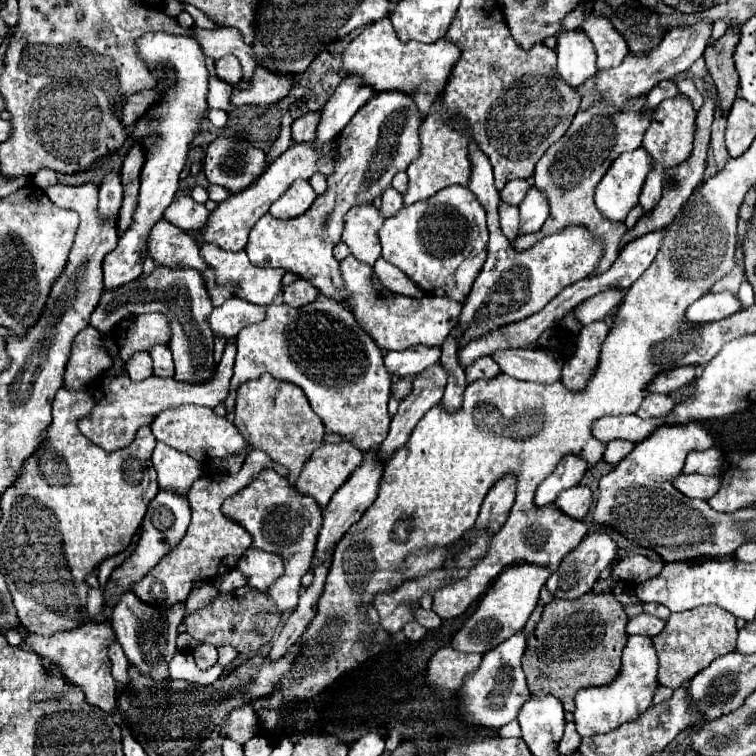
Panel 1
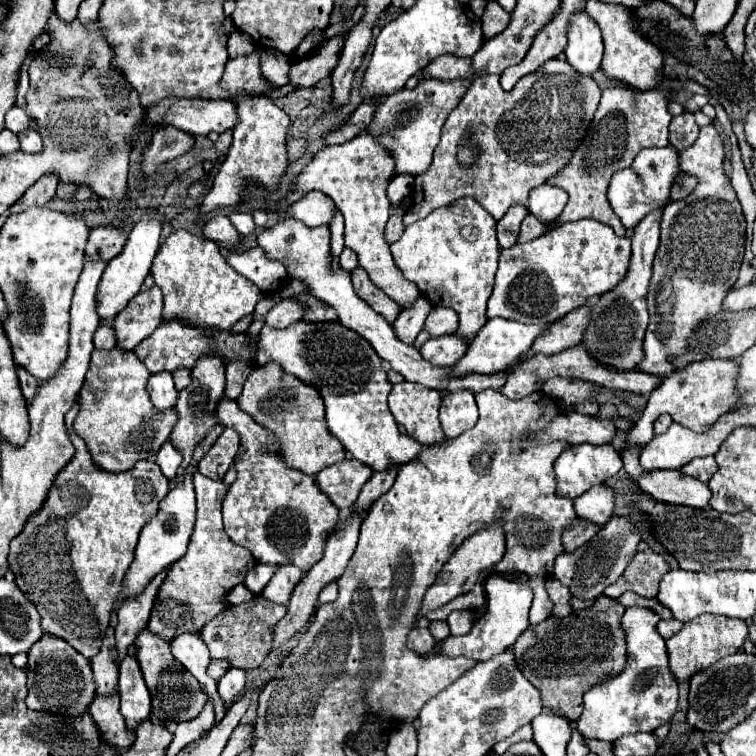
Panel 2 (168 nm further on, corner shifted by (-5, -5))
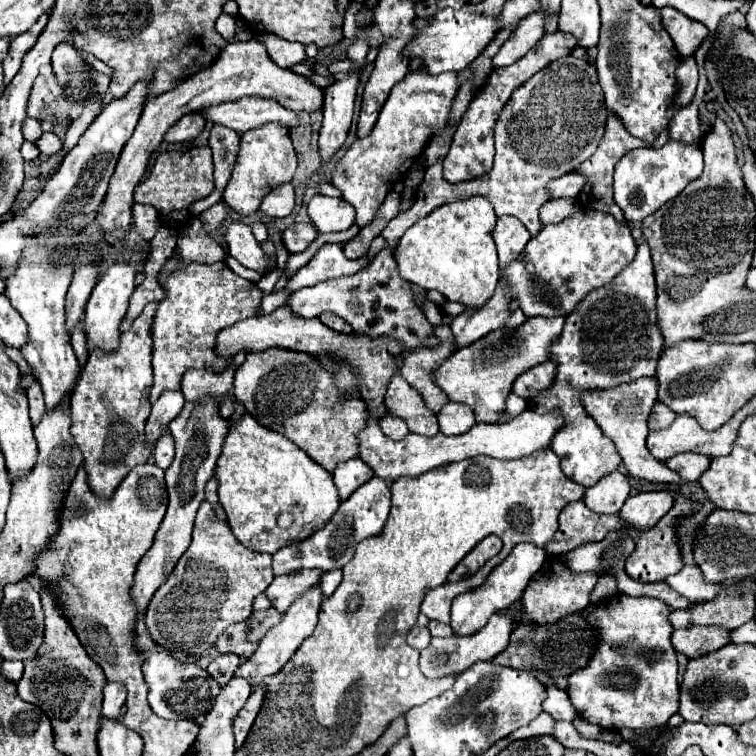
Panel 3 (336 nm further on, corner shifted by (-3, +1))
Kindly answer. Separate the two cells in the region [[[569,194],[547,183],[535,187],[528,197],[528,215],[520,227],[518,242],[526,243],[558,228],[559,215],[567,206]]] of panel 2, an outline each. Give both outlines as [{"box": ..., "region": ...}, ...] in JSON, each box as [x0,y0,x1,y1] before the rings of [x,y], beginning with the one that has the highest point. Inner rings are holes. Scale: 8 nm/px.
[{"box":[528,183,569,222],"region":[[[545,183],[530,191],[528,213],[544,222],[556,221],[567,206],[568,199],[569,194],[566,191]]]},{"box":[518,213,558,243],"region":[[[528,213],[520,227],[518,242],[526,243],[527,241],[540,237],[543,234],[547,234],[548,231],[556,229],[558,226],[558,220],[544,222],[541,221],[539,217],[535,217],[535,215]]]}]

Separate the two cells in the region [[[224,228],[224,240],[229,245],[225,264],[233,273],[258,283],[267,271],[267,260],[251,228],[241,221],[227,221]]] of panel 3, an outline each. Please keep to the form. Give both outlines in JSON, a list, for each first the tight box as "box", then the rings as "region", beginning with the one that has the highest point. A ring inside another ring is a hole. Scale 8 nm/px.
[{"box":[224,221,266,273],"region":[[[227,221],[224,228],[224,240],[229,245],[228,255],[235,257],[241,265],[248,267],[248,269],[266,273],[266,253],[253,236],[251,228],[241,221]]]},{"box":[224,253,264,283],"region":[[[228,253],[226,254],[224,262],[229,266],[229,269],[231,269],[233,273],[252,281],[253,283],[258,283],[258,281],[261,280],[261,277],[264,277],[264,272],[257,272],[254,269],[248,269],[248,267],[241,265],[235,257],[228,255]]]}]

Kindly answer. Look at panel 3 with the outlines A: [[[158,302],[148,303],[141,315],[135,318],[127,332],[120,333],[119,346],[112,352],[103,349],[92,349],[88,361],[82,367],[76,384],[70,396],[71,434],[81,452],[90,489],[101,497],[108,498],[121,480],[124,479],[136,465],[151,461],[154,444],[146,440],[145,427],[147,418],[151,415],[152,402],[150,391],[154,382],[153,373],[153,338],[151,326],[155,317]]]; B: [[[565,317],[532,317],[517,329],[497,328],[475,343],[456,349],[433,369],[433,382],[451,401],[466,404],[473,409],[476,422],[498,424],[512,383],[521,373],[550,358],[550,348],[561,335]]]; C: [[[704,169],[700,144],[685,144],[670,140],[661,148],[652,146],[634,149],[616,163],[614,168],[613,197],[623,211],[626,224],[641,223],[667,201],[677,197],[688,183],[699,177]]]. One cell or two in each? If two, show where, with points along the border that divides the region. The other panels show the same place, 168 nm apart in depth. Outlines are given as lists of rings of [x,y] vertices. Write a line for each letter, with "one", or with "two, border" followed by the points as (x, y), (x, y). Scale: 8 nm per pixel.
A: one
B: one
C: one

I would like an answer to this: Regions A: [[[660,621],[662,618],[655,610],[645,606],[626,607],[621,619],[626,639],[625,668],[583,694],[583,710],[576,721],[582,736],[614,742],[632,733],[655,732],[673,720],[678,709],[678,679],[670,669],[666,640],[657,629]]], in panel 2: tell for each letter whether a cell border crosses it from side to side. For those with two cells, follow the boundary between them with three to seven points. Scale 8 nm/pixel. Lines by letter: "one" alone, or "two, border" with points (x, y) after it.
A: one

